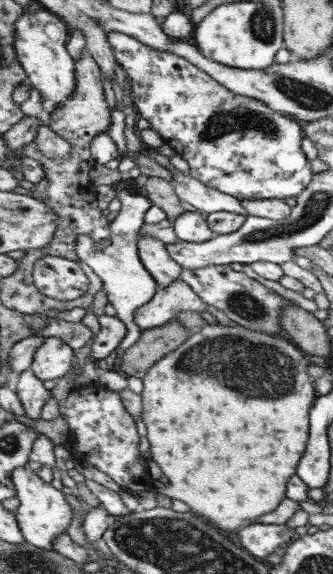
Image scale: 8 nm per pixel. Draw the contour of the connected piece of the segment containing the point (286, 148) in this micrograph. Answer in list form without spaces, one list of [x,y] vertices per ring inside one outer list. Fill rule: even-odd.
[[[123,34],[108,36],[118,64],[126,71],[138,112],[186,160],[193,177],[241,201],[283,200],[304,190],[313,173],[300,147],[301,122],[275,112],[264,101],[225,88],[178,54],[159,52]]]

